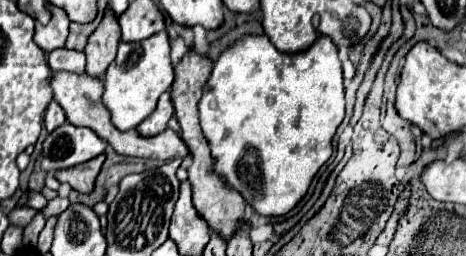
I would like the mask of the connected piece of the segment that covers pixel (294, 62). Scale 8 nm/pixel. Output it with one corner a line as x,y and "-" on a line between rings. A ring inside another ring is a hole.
262,34
262,36
244,36
240,42
236,42
232,48
228,48
218,62
214,64
214,70
210,74
208,84
204,86
204,94
200,100
200,124
204,130
204,138
210,144
212,150
212,158
214,158
214,166
212,172
216,172
218,176
222,176
228,184
228,188
240,192
244,196
244,200
260,214
260,216
284,216
288,214
308,192
314,176
318,174
318,170
328,162
328,158
332,156
332,138
336,134
336,128
342,124
344,120
344,90
342,90
342,64
338,60
338,50
332,44
330,38
318,38
316,44
300,54
280,54
270,40

